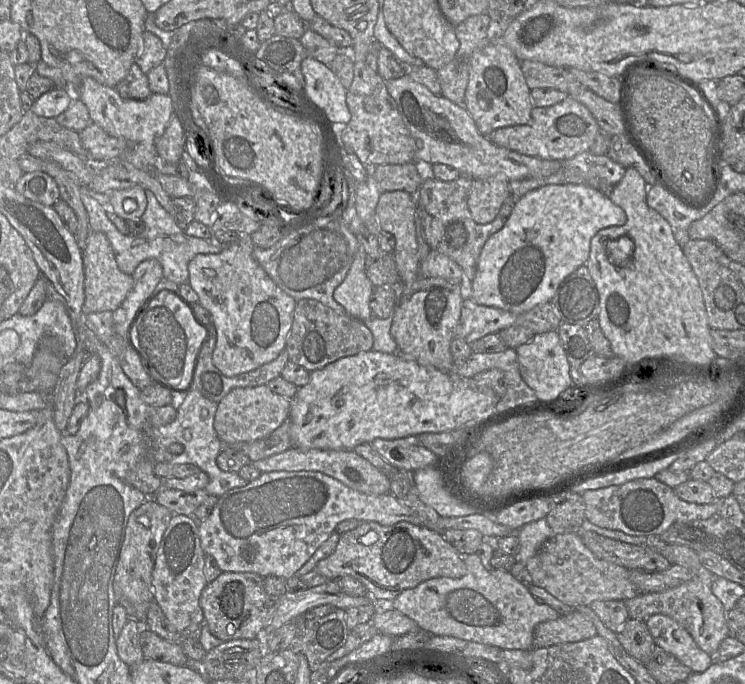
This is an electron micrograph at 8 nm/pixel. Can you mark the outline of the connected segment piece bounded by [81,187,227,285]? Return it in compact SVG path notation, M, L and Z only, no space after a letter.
M88 187L81 188L81 199L89 216L91 231L102 232L109 240L118 268L126 274L132 275L136 267L144 260L154 258L159 261L163 269L163 277L181 285L188 282L188 264L198 254L216 254L225 246L215 246L211 241L187 235L174 221L173 217L158 202L150 190L145 190L147 207L141 220L144 230L139 235L123 235L107 217L107 206L104 194L95 194Z

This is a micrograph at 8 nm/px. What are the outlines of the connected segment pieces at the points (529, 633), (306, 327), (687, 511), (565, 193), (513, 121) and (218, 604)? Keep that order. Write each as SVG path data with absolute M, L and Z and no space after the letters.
M477 554L463 556L463 560L467 568L463 577L432 578L415 588L403 590L393 600L393 609L409 617L420 629L431 635L455 637L500 649L531 651L535 627L542 622L557 619L559 614L541 599L534 598L528 588L517 581L509 571L486 570Z
M302 299L296 302L285 350L290 361L312 372L340 358L373 350L373 342L371 331L361 320L339 314L314 299Z
M655 477L638 478L620 485L612 485L581 494L585 502L585 518L590 523L631 536L659 536L675 522L705 520L719 513L722 499L709 504L697 504L680 499L673 488Z
M554 184L528 192L516 201L504 227L485 242L472 280L471 299L479 305L512 313L524 313L541 303L550 302L563 280L586 264L593 236L603 228L623 226L626 221L625 211L613 203L607 193L586 185Z
M502 36L492 39L473 53L464 106L483 136L487 137L499 128L524 125L530 121L534 105L520 63Z
M221 572L203 588L199 603L210 633L222 642L255 639L268 626L278 605L279 597L266 593L264 578L253 572Z

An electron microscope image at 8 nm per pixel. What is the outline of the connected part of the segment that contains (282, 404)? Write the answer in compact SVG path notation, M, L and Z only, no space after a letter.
M267 385L237 387L217 403L213 426L224 445L238 445L266 438L289 416L291 399L273 393Z

